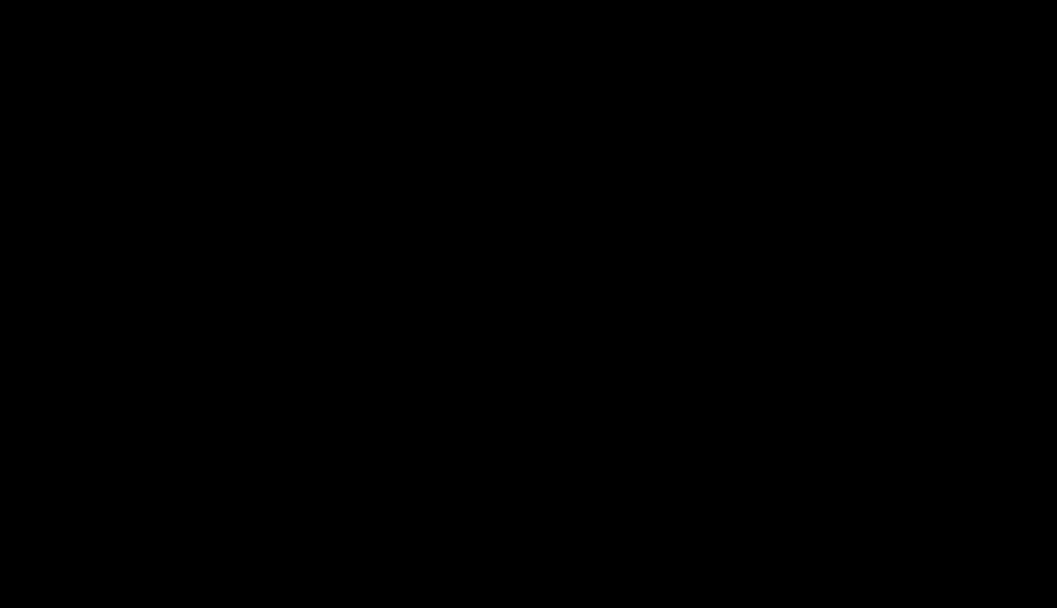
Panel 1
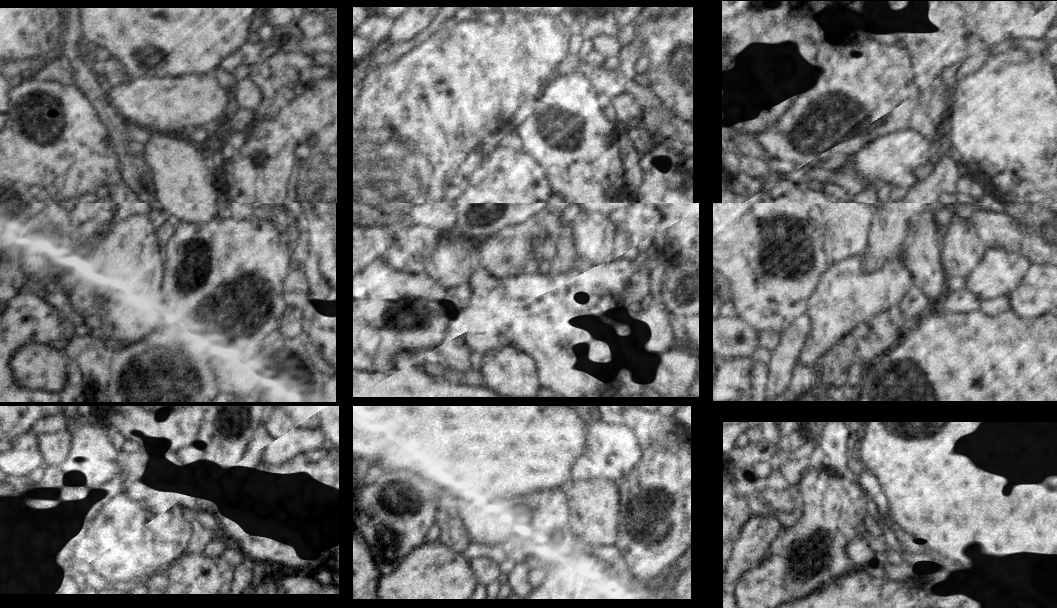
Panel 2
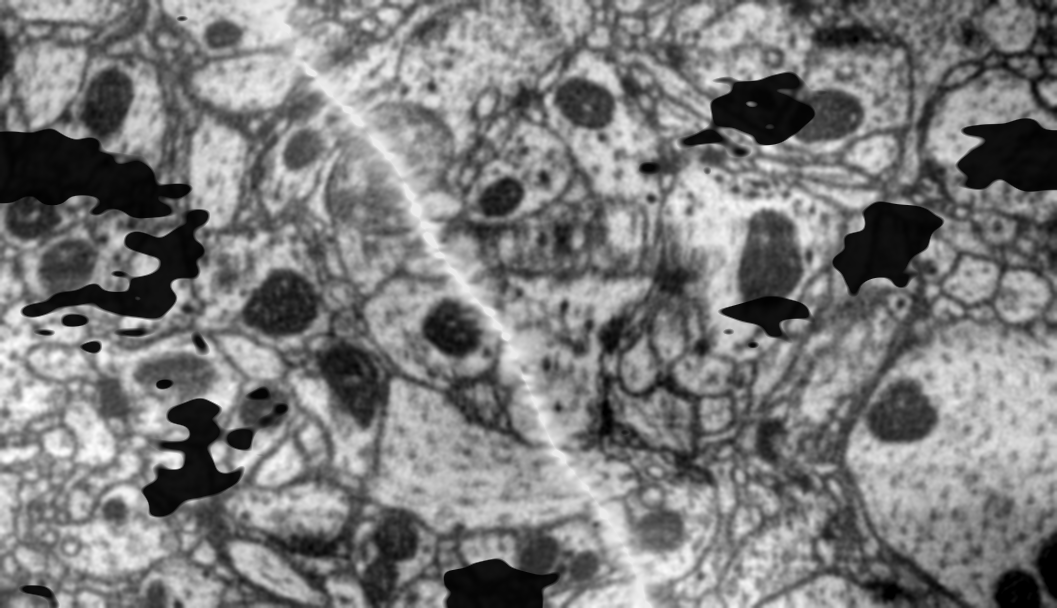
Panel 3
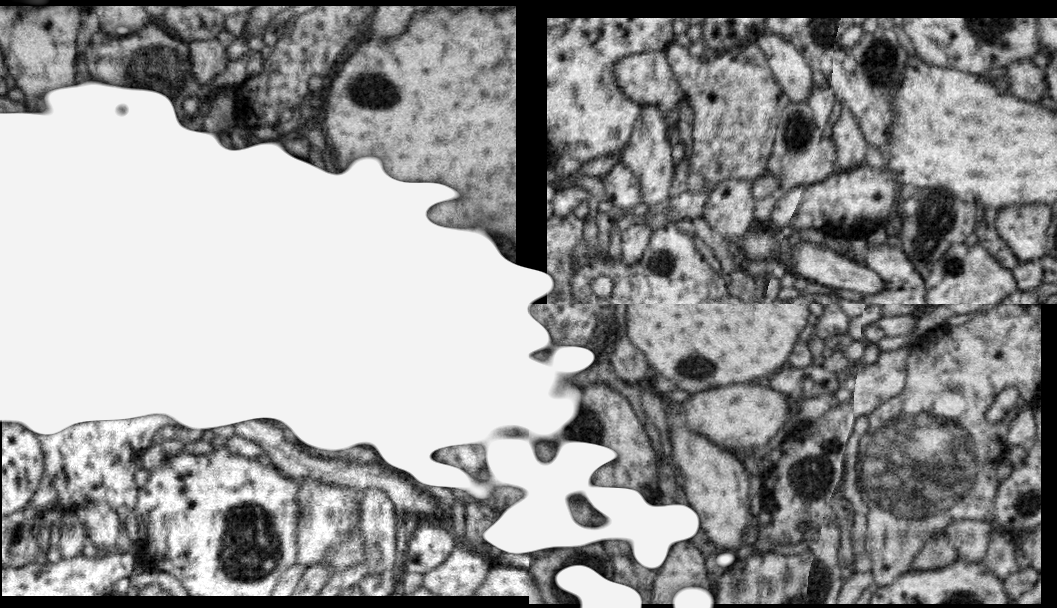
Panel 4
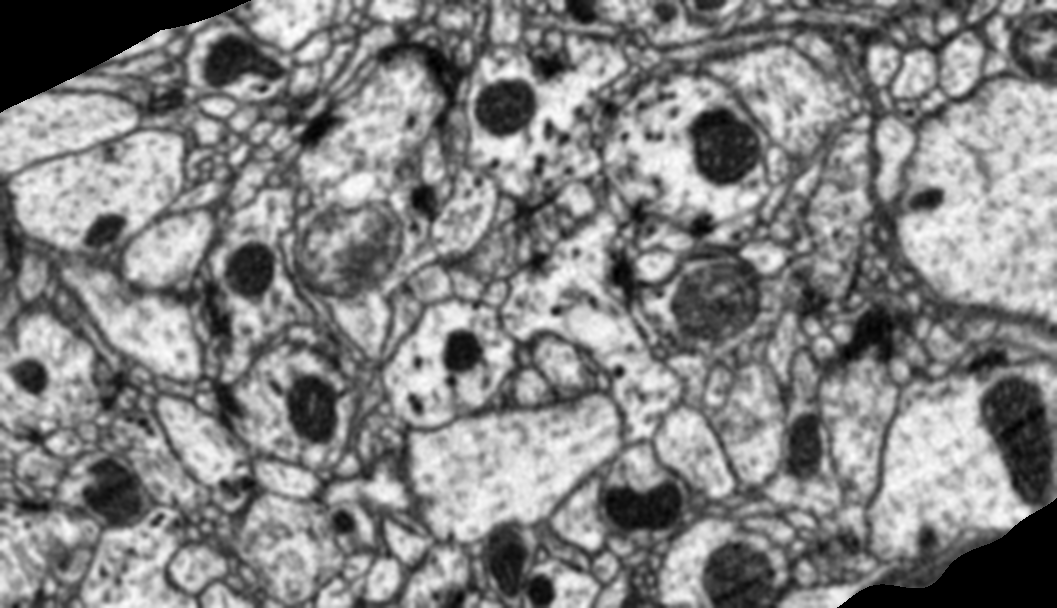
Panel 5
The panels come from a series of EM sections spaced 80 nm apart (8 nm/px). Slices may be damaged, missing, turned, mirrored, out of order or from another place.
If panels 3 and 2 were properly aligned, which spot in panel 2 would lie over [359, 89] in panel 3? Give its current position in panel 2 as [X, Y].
[322, 122]

